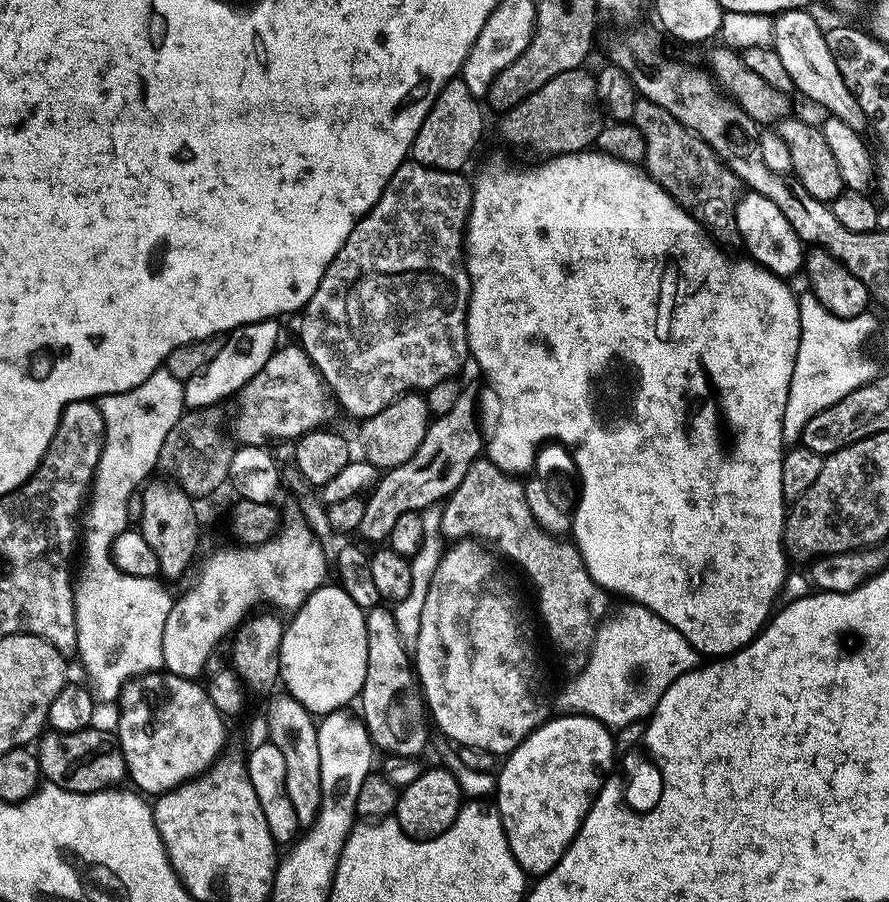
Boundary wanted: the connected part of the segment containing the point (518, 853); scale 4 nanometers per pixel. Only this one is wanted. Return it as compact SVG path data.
M560 714L557 720L545 719L513 752L503 757L501 764L504 765L496 776L494 803L506 830L510 854L514 854L518 866L529 877L545 876L562 858L562 854L578 834L601 786L609 779L611 772L608 771L616 759L613 733L607 724L598 722L592 716L567 714Z

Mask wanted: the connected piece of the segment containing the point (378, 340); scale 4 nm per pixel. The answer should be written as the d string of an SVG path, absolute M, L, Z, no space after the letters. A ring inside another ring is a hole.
M406 162L390 178L386 190L382 190L382 198L368 211L364 217L350 230L342 250L330 262L326 274L322 274L322 282L318 290L314 290L314 298L304 309L300 320L300 337L298 343L306 350L306 354L314 362L316 369L320 371L320 377L328 385L331 395L352 416L367 418L378 414L390 402L394 402L405 392L411 390L427 390L438 386L438 382L453 379L456 371L464 364L464 359L469 359L468 351L468 299L472 293L470 278L468 277L468 265L466 263L466 229L468 227L468 215L472 209L473 185L468 184L463 171L447 172L437 168L427 168L415 162Z

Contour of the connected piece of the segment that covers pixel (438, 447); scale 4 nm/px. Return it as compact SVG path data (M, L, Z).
M461 391L458 403L450 411L435 417L422 438L422 446L414 450L414 458L402 462L402 466L389 468L377 479L374 487L367 493L362 522L358 536L364 540L387 541L394 522L407 512L421 512L432 504L440 504L466 478L466 470L481 455L486 440L476 429L476 400L468 393Z

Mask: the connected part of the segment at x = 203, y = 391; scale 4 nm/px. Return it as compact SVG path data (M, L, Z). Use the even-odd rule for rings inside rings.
M279 319L263 320L244 324L241 328L227 333L222 350L218 350L214 362L210 362L206 370L194 374L194 378L184 381L185 409L220 406L225 403L223 400L241 393L250 382L250 378L254 378L254 374L258 374L258 370L262 370L262 366L266 366L266 362L270 362L270 358L276 352L281 343L280 324Z

